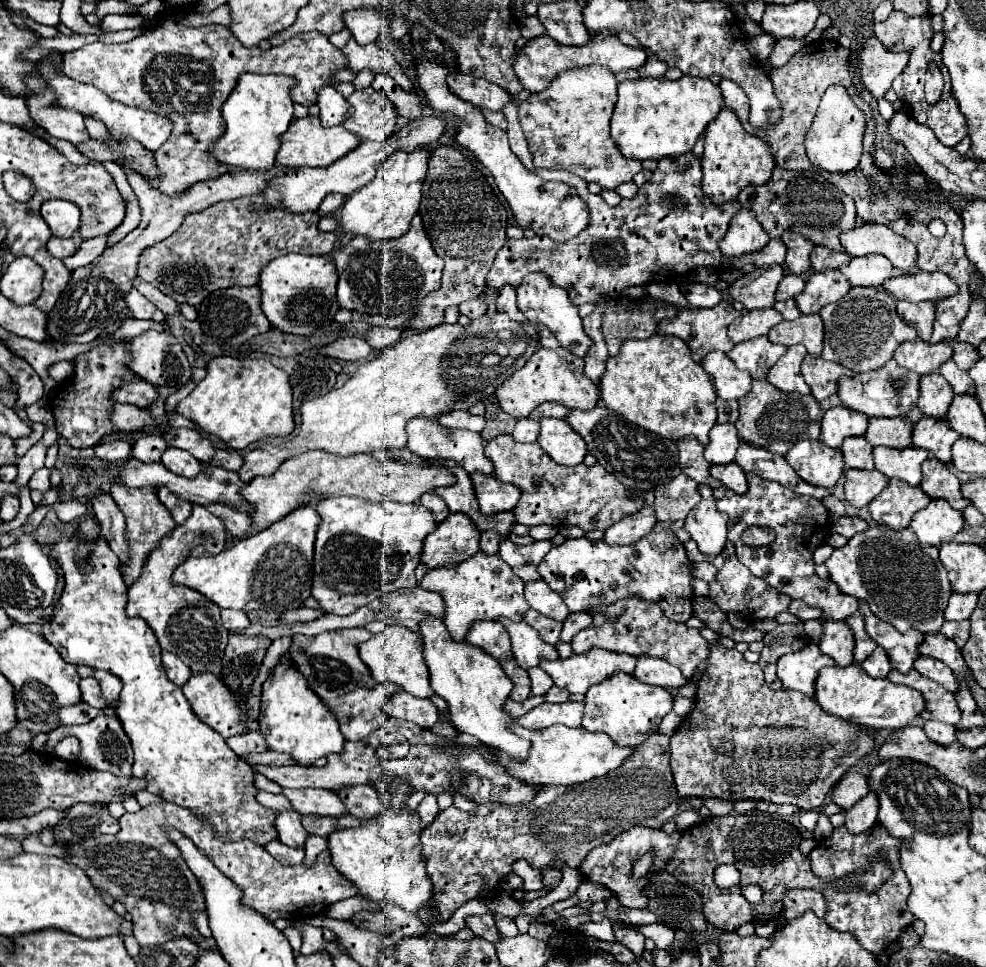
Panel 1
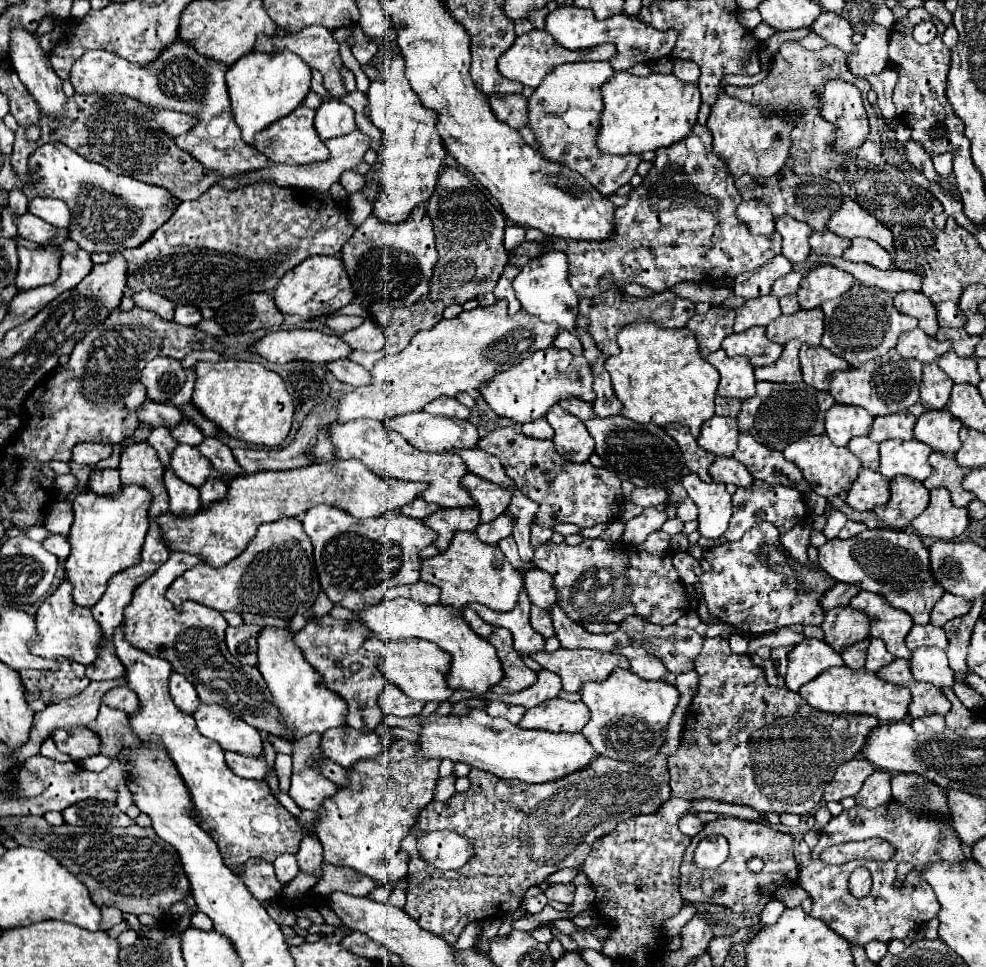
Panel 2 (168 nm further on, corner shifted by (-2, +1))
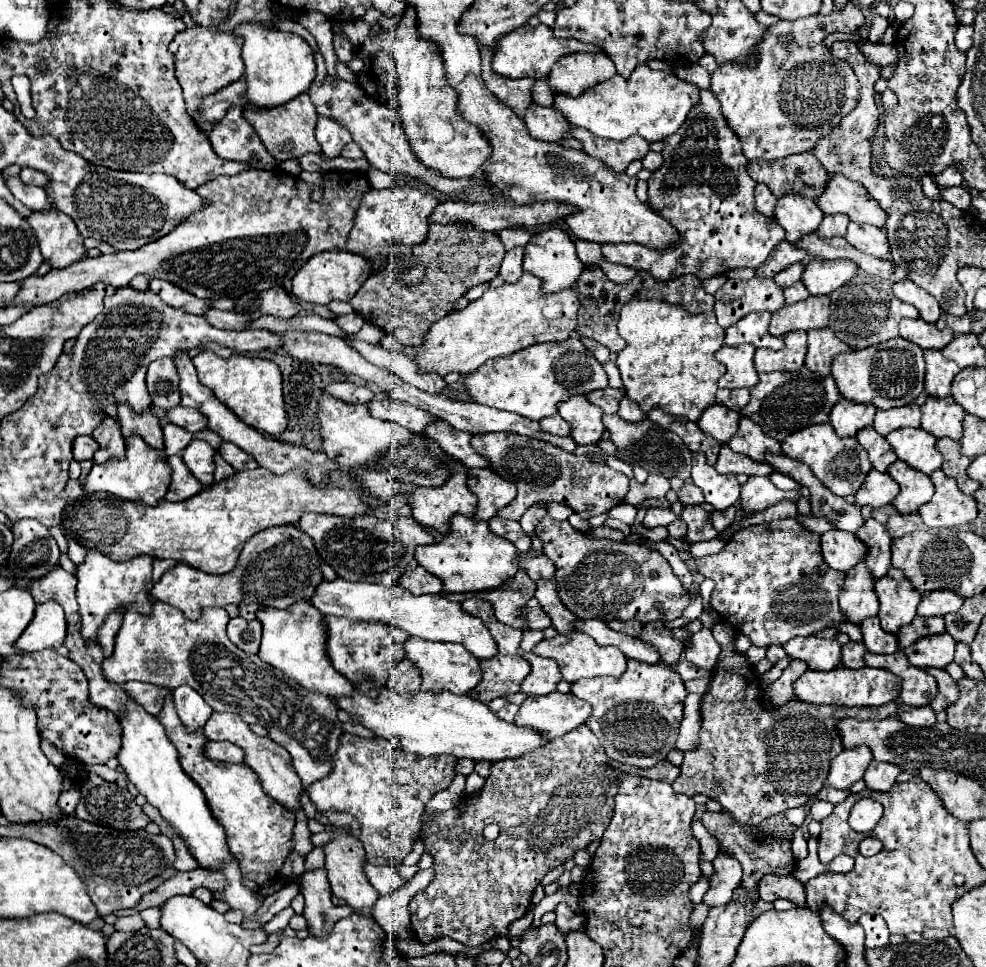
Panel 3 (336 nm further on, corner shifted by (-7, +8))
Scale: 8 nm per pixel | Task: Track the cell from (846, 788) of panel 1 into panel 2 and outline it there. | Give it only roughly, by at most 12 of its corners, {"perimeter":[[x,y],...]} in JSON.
{"perimeter":[[867,759],[837,767],[825,801],[853,797],[875,771]]}

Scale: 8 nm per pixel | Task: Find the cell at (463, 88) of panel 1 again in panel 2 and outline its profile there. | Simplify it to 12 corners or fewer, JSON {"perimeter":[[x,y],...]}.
{"perimeter":[[489,95],[495,117],[513,129],[527,125],[527,99]]}

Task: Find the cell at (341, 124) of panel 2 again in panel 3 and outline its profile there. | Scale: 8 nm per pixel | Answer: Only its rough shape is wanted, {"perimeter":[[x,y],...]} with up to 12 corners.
{"perimeter":[[320,116],[316,140],[322,158],[338,158],[352,136],[338,122]]}

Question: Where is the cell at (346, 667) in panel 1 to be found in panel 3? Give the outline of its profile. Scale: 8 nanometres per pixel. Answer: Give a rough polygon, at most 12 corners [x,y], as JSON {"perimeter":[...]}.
{"perimeter":[[324,616],[328,656],[358,686],[404,658],[390,624]]}

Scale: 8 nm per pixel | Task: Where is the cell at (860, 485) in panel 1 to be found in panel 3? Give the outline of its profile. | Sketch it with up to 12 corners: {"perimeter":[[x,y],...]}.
{"perimeter":[[872,470],[856,492],[858,506],[882,508],[894,502],[898,484]]}

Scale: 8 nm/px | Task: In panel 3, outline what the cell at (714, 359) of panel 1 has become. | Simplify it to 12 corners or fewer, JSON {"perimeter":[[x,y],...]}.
{"perimeter":[[754,344],[722,346],[716,360],[726,366],[720,388],[758,384]]}

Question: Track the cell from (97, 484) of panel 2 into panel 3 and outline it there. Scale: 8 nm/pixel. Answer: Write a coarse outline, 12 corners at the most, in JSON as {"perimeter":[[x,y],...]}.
{"perimeter":[[112,416],[92,432],[100,448],[94,462],[124,454],[124,436]]}

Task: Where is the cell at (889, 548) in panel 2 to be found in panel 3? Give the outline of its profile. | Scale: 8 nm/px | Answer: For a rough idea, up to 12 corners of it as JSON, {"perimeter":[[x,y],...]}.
{"perimeter":[[824,532],[824,562],[846,572],[868,552],[850,532]]}

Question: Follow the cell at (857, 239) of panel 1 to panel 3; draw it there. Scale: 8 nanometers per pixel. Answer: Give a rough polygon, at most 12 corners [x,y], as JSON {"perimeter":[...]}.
{"perimeter":[[842,174],[828,178],[816,204],[856,224],[884,228],[886,212],[866,188]]}

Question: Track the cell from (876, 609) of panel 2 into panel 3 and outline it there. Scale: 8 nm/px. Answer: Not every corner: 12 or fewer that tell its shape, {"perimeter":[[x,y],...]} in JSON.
{"perimeter":[[900,568],[876,580],[878,618],[896,632],[916,616],[920,594]]}

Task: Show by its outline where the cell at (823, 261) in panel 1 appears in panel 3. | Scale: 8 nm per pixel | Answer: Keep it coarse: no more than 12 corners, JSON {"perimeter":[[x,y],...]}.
{"perimeter":[[846,214],[824,216],[816,234],[822,238],[844,236]]}

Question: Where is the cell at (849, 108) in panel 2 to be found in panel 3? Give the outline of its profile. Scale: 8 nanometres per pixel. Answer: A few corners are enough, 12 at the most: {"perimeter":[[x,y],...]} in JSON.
{"perimeter":[[852,2],[772,24],[712,92],[748,160],[810,152],[860,84],[826,36]]}

